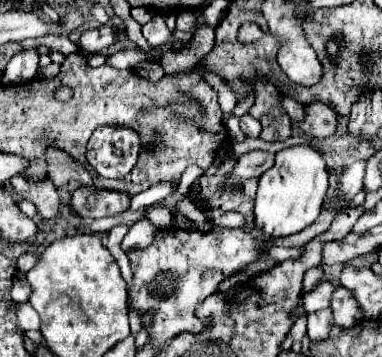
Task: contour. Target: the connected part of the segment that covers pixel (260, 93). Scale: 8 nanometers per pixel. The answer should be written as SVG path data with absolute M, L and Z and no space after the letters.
M255 78L253 88L257 100L255 106L249 110L249 114L263 126L259 138L267 142L287 140L291 136L291 118L287 116L287 112L279 102L281 92L271 82L265 82L261 78Z

